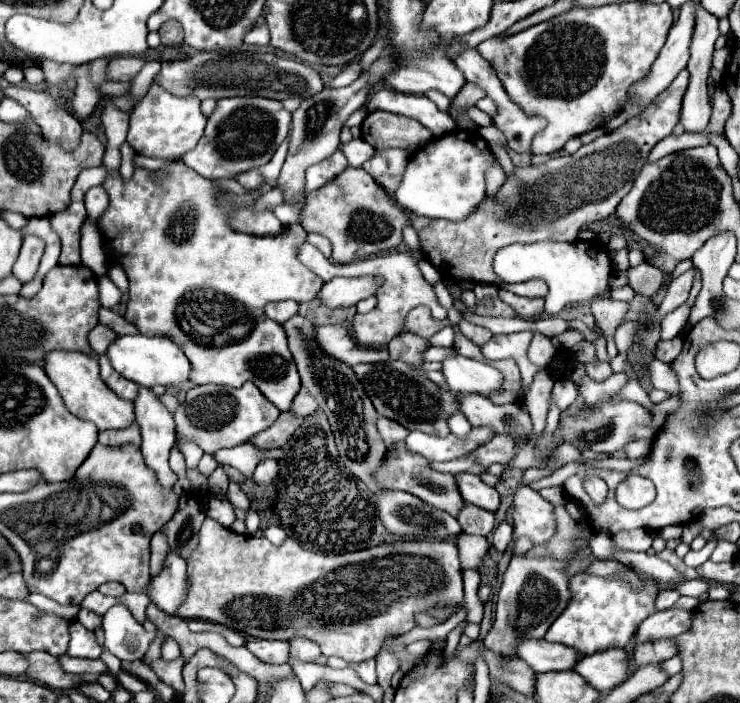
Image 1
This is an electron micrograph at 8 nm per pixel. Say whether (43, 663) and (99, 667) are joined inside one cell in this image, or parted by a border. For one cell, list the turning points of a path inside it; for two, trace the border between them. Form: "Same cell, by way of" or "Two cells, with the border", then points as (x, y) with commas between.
Two cells, with the border (58, 657), (59, 664), (65, 672), (76, 675), (86, 673), (95, 673), (100, 675)

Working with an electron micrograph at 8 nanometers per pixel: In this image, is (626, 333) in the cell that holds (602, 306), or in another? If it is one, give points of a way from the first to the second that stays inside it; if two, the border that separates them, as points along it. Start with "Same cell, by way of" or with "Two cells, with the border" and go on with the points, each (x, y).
Two cells, with the border (618, 353), (616, 344), (613, 340), (613, 336), (615, 330), (621, 324), (624, 324), (624, 321), (626, 321)

